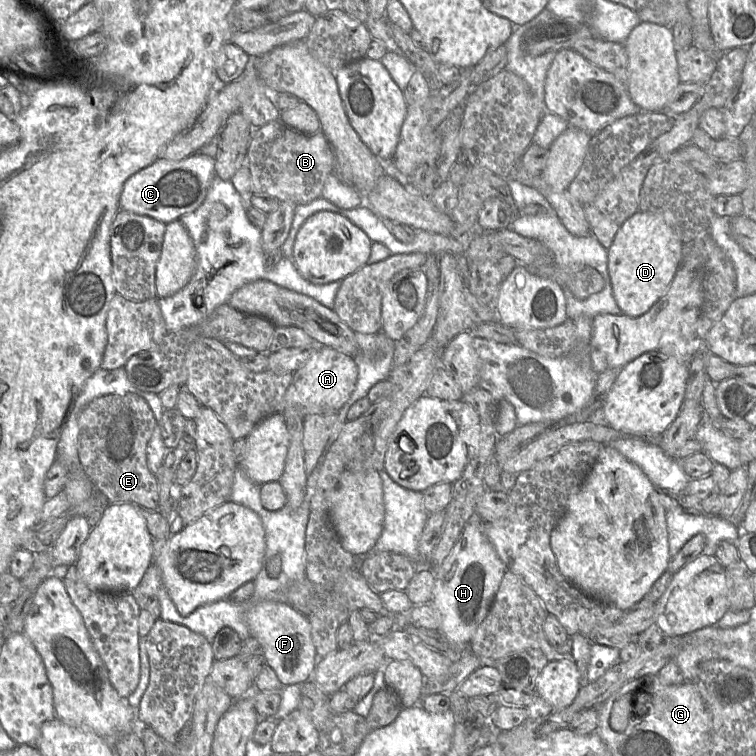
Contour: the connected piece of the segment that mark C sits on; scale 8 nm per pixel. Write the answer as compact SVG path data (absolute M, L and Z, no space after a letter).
M199 152L180 161L158 158L125 181L120 209L168 224L195 211L203 203L214 176L215 159Z

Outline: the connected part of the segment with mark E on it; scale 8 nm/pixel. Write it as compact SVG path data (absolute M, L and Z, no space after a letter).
M136 394L104 395L92 400L78 417L78 453L80 464L94 485L109 504L132 503L145 510L159 507L158 482L147 465L147 445L156 426L156 419L147 402Z

